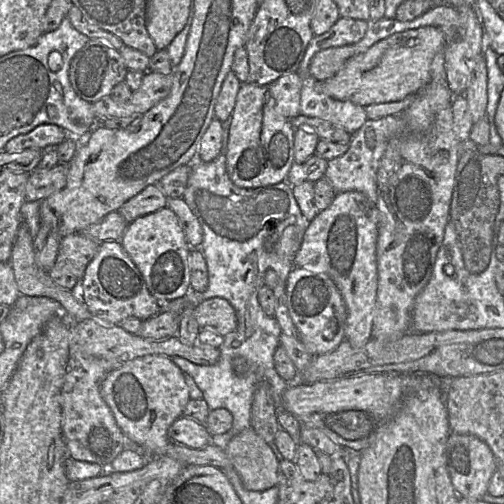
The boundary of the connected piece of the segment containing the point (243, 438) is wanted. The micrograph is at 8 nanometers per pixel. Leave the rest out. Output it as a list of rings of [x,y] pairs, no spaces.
[[[252,427],[234,436],[224,451],[247,490],[264,491],[277,485],[280,461]]]

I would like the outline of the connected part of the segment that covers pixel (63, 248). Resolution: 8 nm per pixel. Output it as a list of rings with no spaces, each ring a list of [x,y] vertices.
[[[82,233],[63,237],[60,241],[58,256],[70,264],[70,270],[81,281],[85,268],[97,253],[99,242]]]

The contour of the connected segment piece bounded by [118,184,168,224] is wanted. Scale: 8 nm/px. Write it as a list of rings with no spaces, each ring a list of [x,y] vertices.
[[[156,184],[149,185],[140,193],[126,201],[119,209],[119,213],[129,224],[136,218],[154,213],[167,206],[168,198]]]

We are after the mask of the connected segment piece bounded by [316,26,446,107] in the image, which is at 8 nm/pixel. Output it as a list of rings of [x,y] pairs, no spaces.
[[[433,26],[396,33],[379,41],[365,52],[350,58],[335,76],[324,81],[317,81],[316,89],[333,99],[351,101],[363,107],[401,101],[418,93],[431,81],[432,61],[439,51],[444,51],[445,46],[446,41],[443,32]]]

